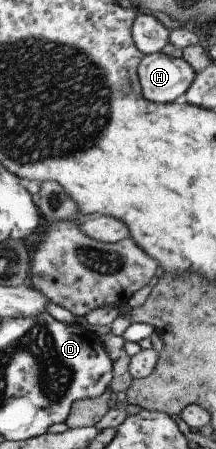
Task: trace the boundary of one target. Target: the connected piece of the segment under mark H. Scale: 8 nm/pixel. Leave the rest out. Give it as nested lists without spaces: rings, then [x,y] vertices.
[[[163,53],[144,55],[137,65],[137,79],[141,96],[149,102],[173,103],[189,89],[195,71],[181,59]]]

